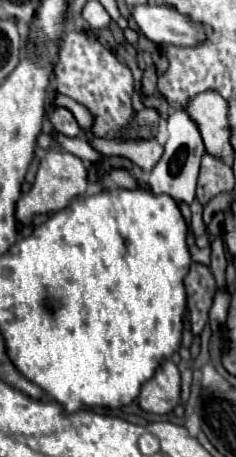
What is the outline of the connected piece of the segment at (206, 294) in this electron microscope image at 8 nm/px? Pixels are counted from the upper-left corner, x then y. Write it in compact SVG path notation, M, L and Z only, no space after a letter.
M192 262L190 272L184 278L188 294L188 310L192 322L192 334L200 334L208 322L208 312L216 294L216 282L212 270L200 262Z

